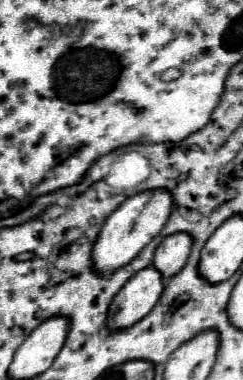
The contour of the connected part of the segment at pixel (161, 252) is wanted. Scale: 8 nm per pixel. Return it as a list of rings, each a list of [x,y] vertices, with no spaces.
[[[185,232],[173,234],[173,236],[165,236],[161,240],[161,244],[155,250],[153,256],[153,268],[161,272],[161,276],[171,278],[175,276],[187,262],[189,258],[189,250],[191,250],[191,236]]]

